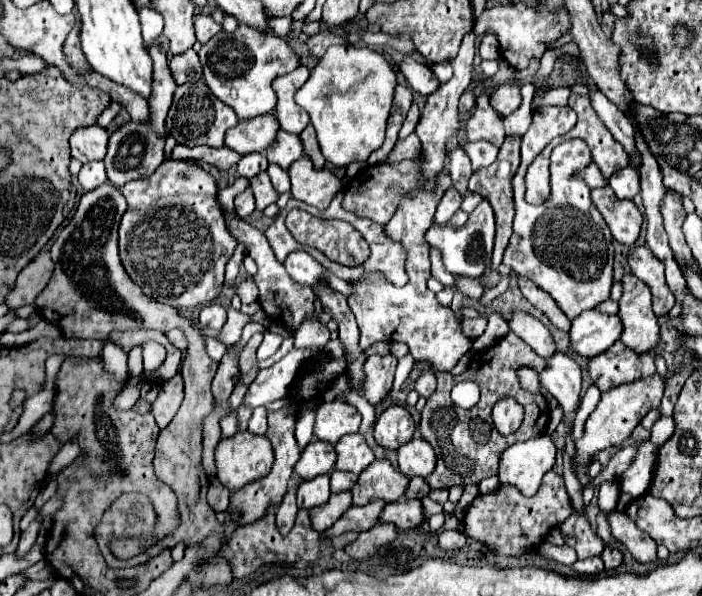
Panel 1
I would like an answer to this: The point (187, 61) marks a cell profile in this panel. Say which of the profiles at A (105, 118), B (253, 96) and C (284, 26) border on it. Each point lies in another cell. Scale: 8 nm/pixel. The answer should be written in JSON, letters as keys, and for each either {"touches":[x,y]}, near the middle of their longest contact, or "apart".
{"A":"apart","B":{"touches":[200,64]},"C":"apart"}

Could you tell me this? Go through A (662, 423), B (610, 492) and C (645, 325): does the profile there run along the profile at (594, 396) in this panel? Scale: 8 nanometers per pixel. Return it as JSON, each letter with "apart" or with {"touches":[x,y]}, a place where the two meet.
{"A":"apart","B":"apart","C":"apart"}

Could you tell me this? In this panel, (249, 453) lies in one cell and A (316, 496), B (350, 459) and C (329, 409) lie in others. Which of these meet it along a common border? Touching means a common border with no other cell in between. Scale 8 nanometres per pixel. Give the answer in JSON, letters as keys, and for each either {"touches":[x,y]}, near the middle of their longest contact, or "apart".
{"A":"apart","B":"apart","C":"apart"}

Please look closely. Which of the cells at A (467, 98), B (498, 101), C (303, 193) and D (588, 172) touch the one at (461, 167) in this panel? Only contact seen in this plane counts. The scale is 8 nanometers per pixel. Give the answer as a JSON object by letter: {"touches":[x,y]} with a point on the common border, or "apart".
{"A":"apart","B":"apart","C":"apart","D":"apart"}

